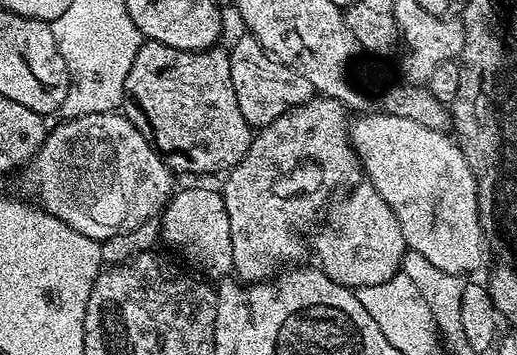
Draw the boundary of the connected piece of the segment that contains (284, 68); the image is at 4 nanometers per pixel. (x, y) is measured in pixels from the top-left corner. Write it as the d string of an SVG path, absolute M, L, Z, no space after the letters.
M242 35L234 46L229 46L228 52L232 67L232 87L236 91L236 103L240 103L240 115L244 115L244 119L250 126L261 127L272 123L280 119L280 115L284 115L289 109L293 109L296 105L303 105L305 101L315 96L312 83L308 83L304 75L296 75L296 71L292 71L287 65L271 57L255 37Z

